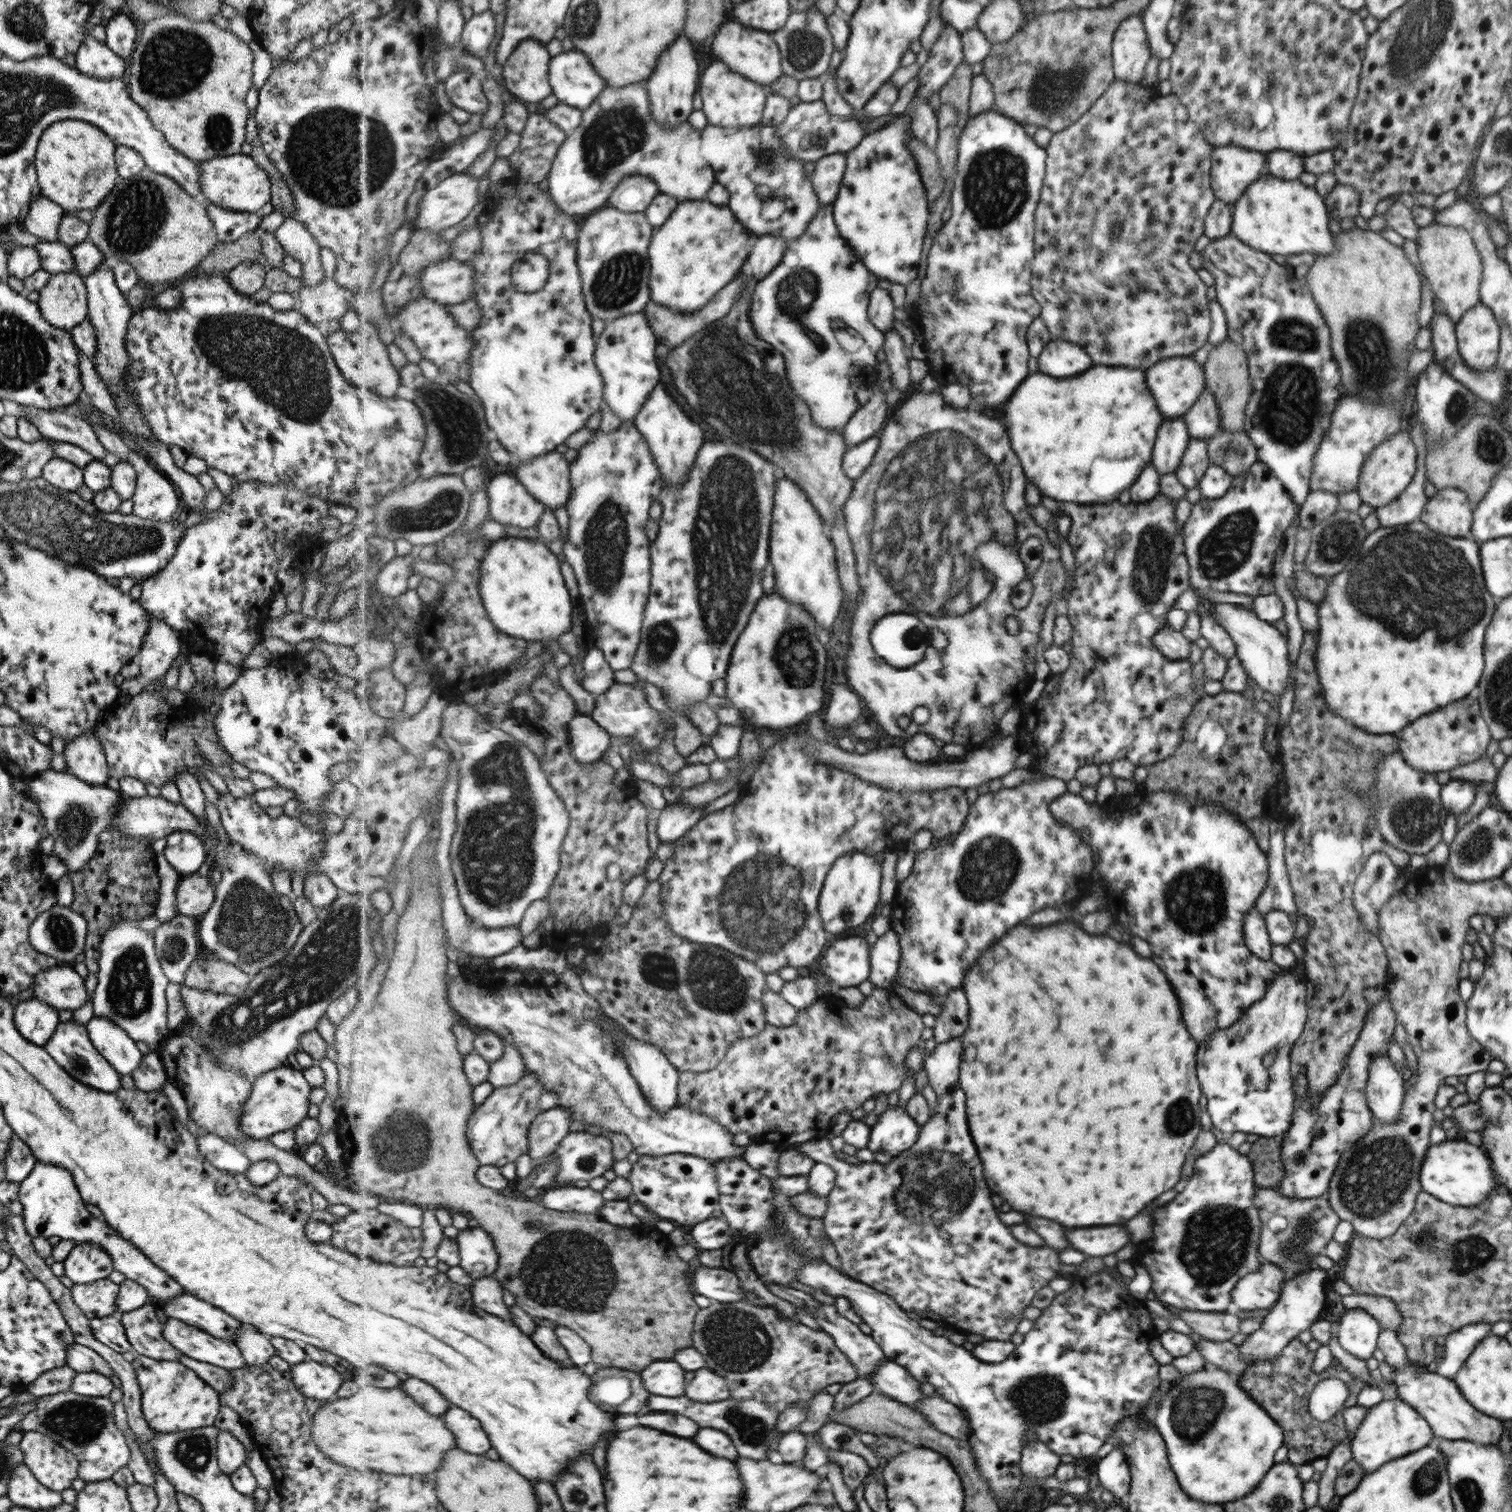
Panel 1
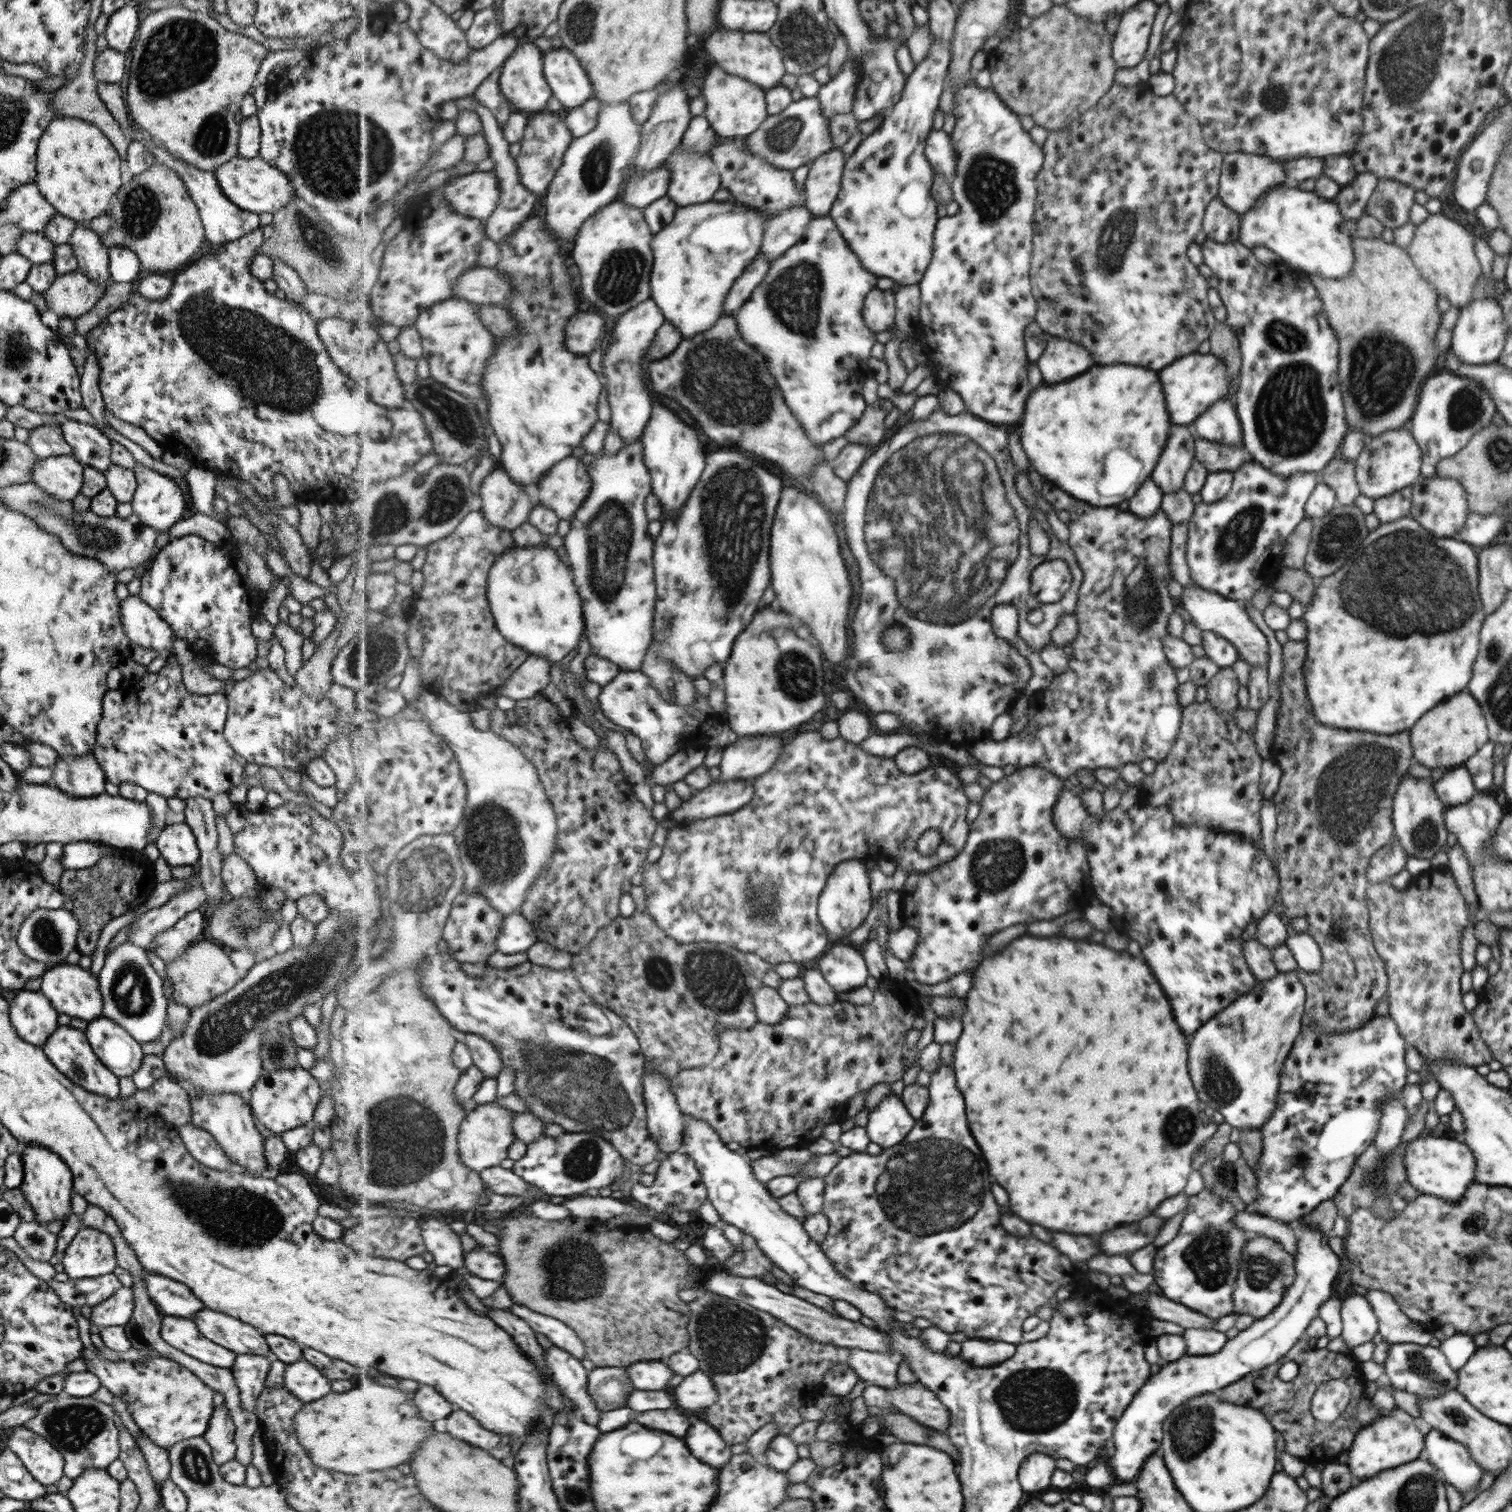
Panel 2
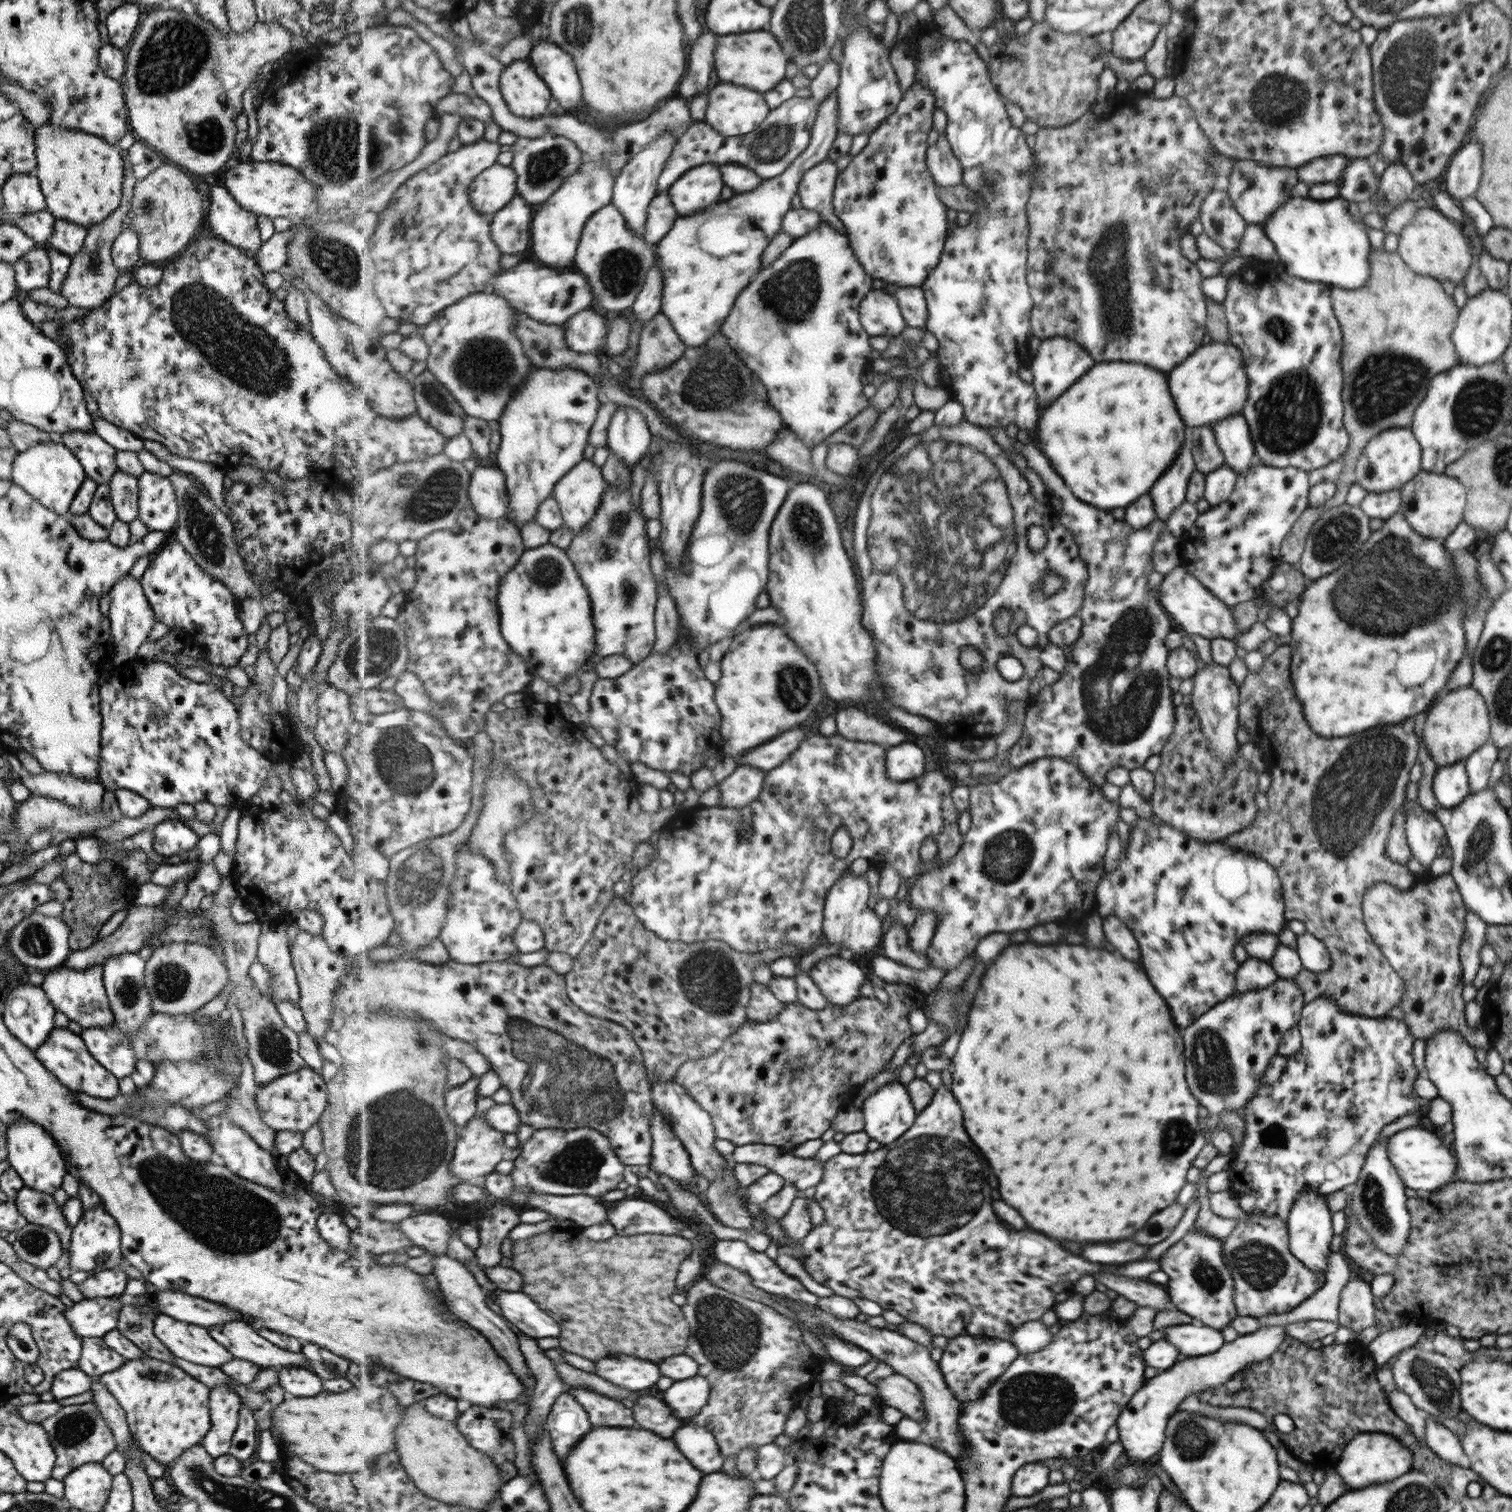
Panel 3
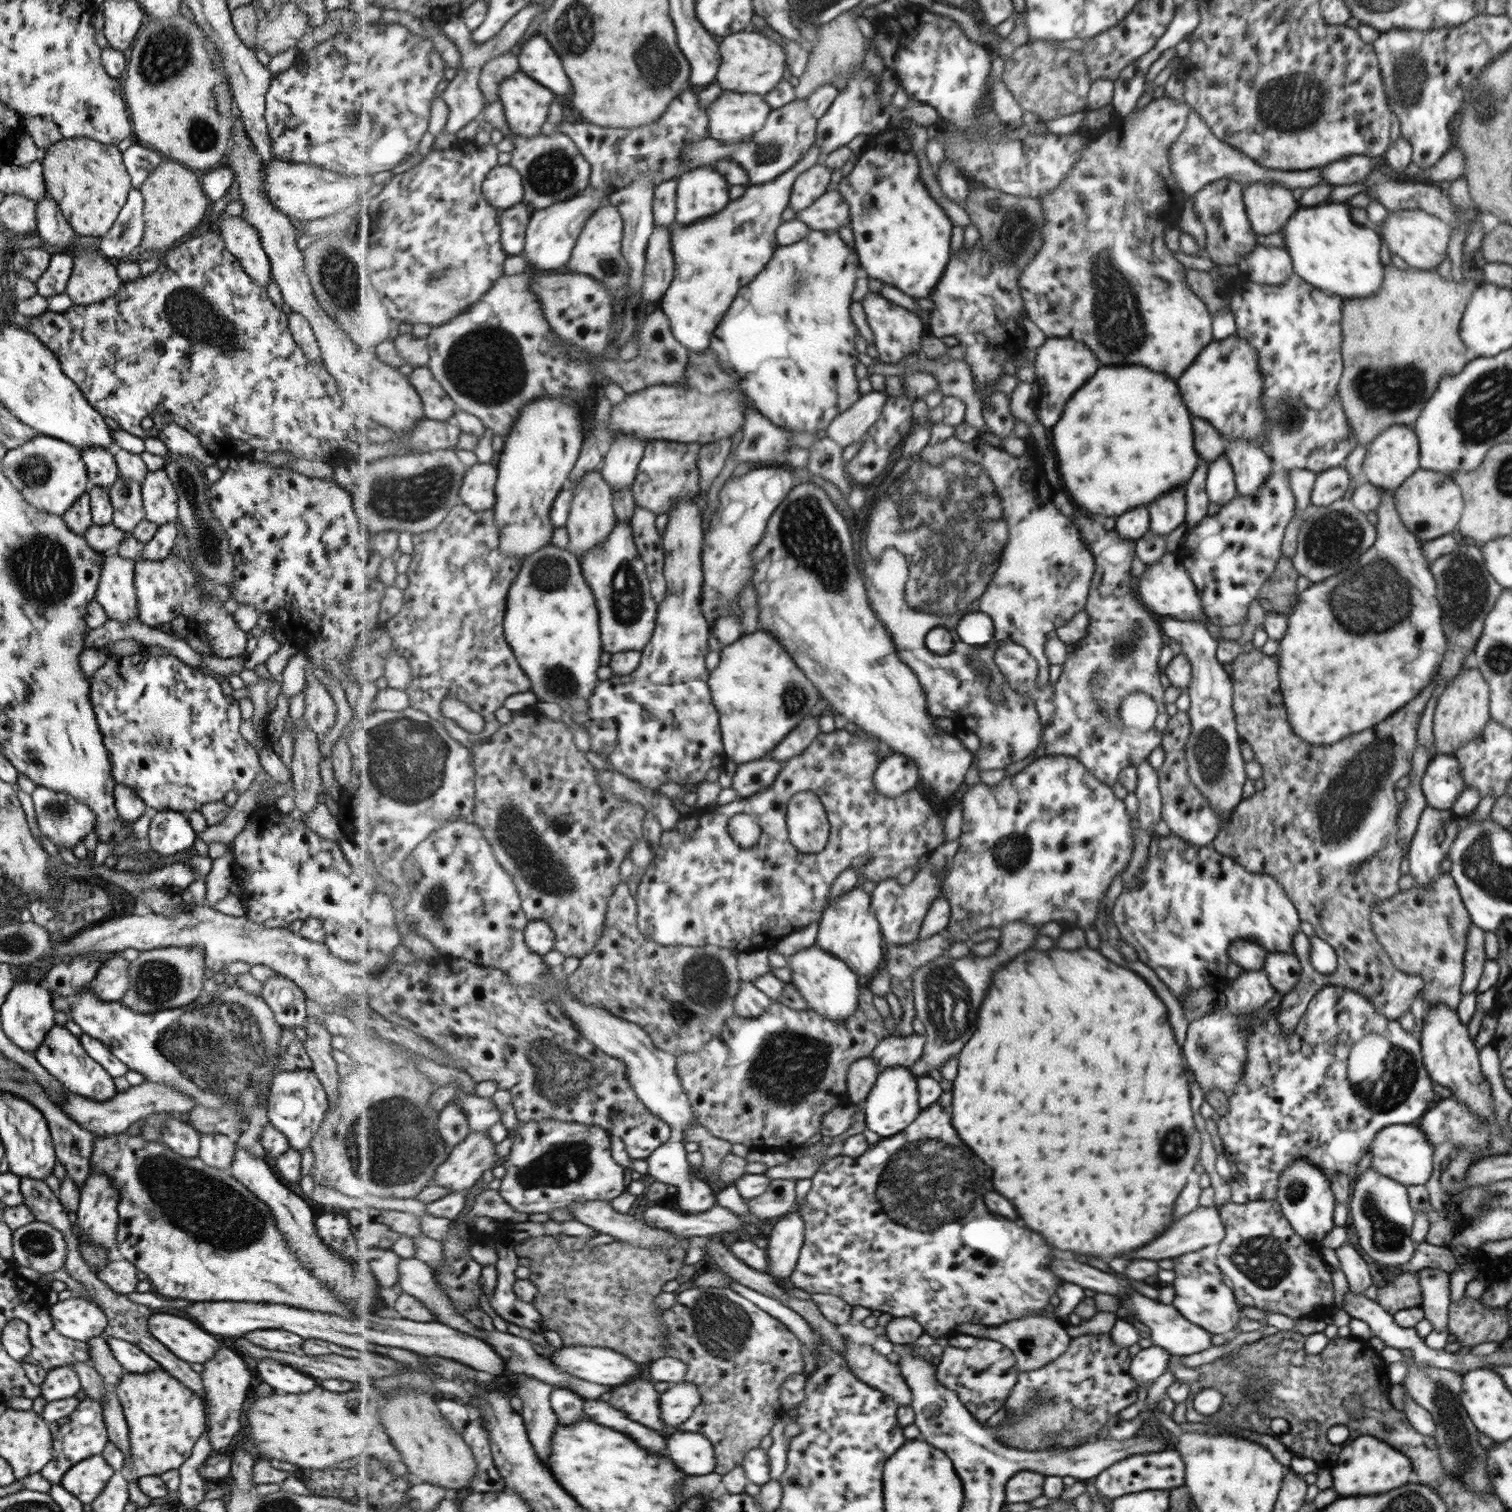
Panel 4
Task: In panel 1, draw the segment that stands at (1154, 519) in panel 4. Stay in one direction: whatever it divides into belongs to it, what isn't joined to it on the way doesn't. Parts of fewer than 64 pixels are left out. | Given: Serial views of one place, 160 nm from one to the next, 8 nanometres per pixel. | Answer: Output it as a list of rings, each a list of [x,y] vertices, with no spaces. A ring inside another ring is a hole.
[[[1180,419],[1167,420],[1159,426],[1150,464],[1160,474],[1175,472],[1189,445],[1189,432]]]

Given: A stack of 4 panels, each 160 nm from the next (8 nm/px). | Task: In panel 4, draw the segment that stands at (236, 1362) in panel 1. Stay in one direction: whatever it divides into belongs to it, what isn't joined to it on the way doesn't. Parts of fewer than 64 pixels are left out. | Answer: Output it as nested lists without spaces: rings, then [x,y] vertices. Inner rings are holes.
[[[167,1313],[151,1314],[147,1331],[171,1354],[185,1362],[203,1364],[213,1358],[217,1340],[189,1319]]]

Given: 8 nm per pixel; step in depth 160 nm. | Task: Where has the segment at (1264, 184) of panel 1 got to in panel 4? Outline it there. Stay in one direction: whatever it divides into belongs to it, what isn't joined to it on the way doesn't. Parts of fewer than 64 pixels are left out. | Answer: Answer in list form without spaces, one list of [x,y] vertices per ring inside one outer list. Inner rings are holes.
[[[1300,205],[1284,224],[1283,236],[1283,249],[1290,256],[1292,272],[1311,286],[1342,298],[1365,298],[1380,289],[1384,268],[1379,262],[1379,236],[1353,222],[1347,205]]]

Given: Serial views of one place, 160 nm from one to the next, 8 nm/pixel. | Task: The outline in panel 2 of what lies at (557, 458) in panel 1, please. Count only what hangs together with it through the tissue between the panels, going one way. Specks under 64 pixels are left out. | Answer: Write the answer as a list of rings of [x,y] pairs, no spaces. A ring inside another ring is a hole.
[[[571,455],[548,470],[536,488],[536,501],[571,521],[590,497],[593,481],[589,466]]]

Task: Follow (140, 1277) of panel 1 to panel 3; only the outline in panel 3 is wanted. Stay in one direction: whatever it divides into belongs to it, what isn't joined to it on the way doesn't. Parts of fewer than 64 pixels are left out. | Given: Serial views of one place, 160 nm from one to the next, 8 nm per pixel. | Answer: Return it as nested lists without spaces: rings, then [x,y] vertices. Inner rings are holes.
[[[18,1118],[5,1129],[6,1159],[9,1166],[23,1181],[23,1187],[49,1193],[59,1188],[61,1177],[67,1173],[64,1158],[54,1141],[54,1138],[38,1124],[26,1118]],[[159,1290],[154,1299],[160,1314],[205,1329],[229,1323],[231,1320],[241,1320],[239,1314],[229,1312],[227,1308],[221,1308],[216,1302],[189,1296],[183,1292]]]

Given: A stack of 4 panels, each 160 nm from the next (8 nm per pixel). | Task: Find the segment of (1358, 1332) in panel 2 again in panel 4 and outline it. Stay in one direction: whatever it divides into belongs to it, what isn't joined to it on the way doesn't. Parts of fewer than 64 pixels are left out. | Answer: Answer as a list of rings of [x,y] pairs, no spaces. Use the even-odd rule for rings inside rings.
[[[1346,1242],[1334,1251],[1338,1258],[1338,1266],[1348,1282],[1348,1291],[1364,1295],[1363,1291],[1372,1283],[1363,1258],[1352,1245]]]

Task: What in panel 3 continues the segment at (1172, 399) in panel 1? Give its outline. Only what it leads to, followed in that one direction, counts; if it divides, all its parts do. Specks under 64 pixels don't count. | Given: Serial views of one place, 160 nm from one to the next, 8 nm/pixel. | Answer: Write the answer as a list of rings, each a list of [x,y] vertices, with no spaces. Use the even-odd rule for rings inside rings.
[[[1230,341],[1201,346],[1175,366],[1167,378],[1171,378],[1171,394],[1175,394],[1175,402],[1179,402],[1179,418],[1188,428],[1211,426],[1227,417],[1240,415],[1249,397],[1242,354]]]

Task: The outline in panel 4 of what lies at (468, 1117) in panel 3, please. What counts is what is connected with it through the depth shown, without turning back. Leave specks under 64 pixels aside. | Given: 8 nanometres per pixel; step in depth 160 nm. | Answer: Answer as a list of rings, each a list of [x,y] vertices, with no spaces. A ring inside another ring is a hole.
[[[453,1099],[440,1114],[438,1121],[438,1133],[446,1146],[454,1148],[456,1144],[467,1138],[471,1132],[467,1115],[463,1113],[463,1108],[458,1106],[458,1102]]]

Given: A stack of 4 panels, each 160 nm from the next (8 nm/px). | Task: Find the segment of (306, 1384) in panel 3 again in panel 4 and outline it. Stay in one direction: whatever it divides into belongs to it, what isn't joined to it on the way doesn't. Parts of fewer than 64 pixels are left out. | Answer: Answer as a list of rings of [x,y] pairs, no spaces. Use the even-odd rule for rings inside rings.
[[[262,1358],[257,1361],[257,1376],[265,1384],[269,1384],[275,1390],[281,1390],[285,1394],[299,1394],[299,1392],[309,1392],[315,1388],[315,1380],[309,1376],[299,1374],[294,1368],[283,1366],[270,1358]]]

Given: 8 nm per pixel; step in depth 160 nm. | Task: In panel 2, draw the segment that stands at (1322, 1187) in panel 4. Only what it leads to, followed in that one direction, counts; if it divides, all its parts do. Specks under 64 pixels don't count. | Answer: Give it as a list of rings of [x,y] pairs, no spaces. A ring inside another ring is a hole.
[[[1311,1227],[1301,1229],[1299,1234],[1295,1232],[1297,1242],[1293,1257],[1296,1277],[1275,1310],[1267,1314],[1267,1317],[1257,1319],[1247,1329],[1239,1331],[1215,1354],[1183,1355],[1173,1362],[1164,1363],[1159,1372],[1153,1374],[1142,1389],[1134,1394],[1115,1425],[1115,1450],[1107,1462],[1111,1475],[1115,1474],[1117,1480],[1122,1483],[1133,1482],[1147,1457],[1158,1452],[1162,1439],[1162,1422],[1173,1408],[1206,1392],[1215,1393],[1249,1372],[1277,1363],[1304,1338],[1307,1326],[1317,1318],[1319,1306],[1330,1295],[1331,1282],[1339,1270],[1339,1258],[1330,1249],[1329,1240],[1321,1231]]]

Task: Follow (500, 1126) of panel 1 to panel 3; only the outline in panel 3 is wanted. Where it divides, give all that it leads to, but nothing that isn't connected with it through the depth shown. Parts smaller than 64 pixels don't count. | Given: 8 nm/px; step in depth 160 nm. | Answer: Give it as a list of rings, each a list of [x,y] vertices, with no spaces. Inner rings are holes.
[[[485,1114],[459,1128],[450,1171],[460,1180],[487,1177],[509,1156],[505,1133],[491,1126]]]

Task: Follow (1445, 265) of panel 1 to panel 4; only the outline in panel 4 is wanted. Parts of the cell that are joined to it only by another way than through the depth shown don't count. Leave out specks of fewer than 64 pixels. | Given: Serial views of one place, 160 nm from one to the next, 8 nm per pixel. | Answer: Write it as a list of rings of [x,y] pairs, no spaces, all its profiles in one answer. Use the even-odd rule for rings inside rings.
[[[1395,210],[1389,212],[1378,229],[1390,254],[1397,255],[1407,266],[1413,269],[1434,269],[1445,258],[1450,228],[1445,222],[1435,218],[1434,214],[1427,214],[1425,210]]]

